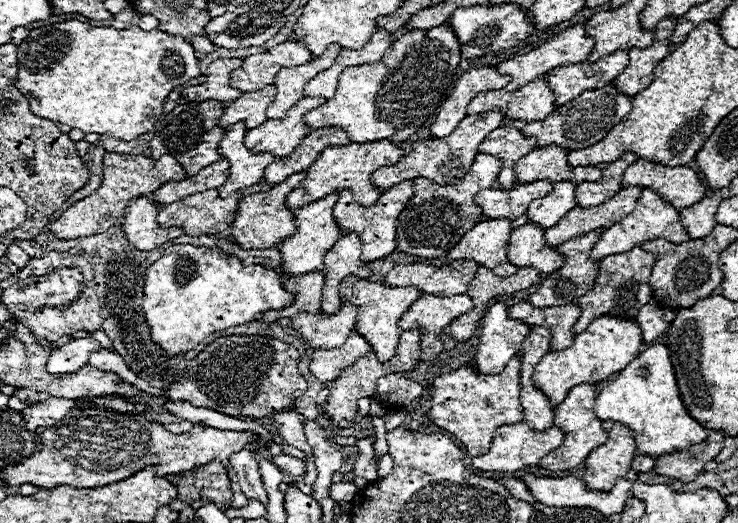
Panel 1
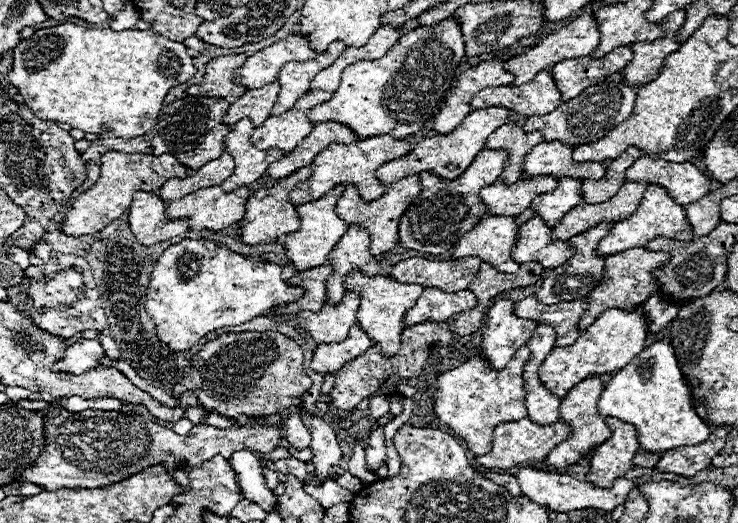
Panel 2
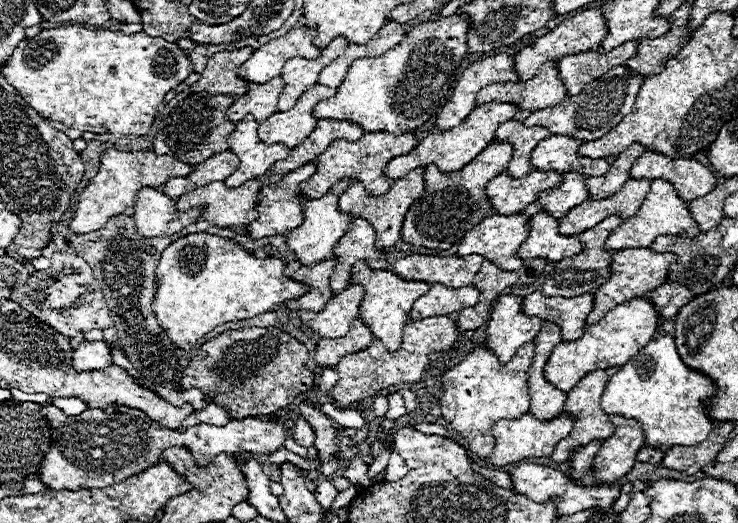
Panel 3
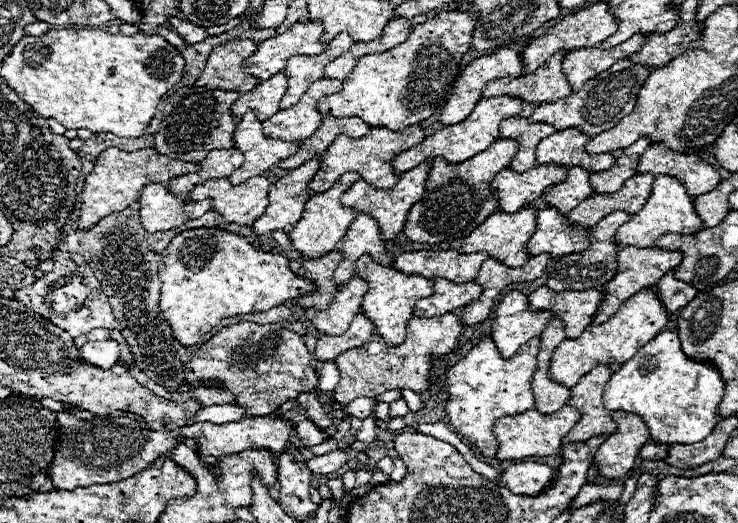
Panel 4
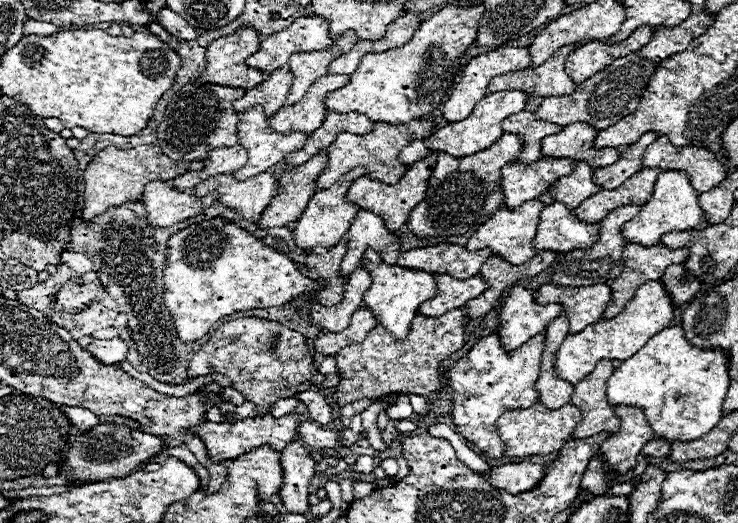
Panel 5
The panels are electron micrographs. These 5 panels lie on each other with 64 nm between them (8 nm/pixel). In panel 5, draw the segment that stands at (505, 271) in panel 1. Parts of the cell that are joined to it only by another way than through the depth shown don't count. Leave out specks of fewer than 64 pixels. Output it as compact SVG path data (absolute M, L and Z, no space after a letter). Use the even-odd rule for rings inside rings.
M530 200L526 204L522 204L516 210L506 210L500 208L494 216L488 218L488 222L484 222L466 242L466 250L482 250L482 248L490 248L492 254L502 256L506 262L510 264L524 264L528 262L528 258L532 258L536 254L536 250L532 248L532 240L536 236L538 230L538 216L542 212L544 204L540 200Z

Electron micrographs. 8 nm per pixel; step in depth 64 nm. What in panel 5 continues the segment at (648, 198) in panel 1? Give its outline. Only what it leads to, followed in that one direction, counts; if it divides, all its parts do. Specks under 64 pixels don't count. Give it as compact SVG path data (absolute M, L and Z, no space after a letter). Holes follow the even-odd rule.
M660 172L654 184L652 198L640 208L636 218L622 226L622 236L630 244L654 246L660 242L660 236L666 232L682 232L682 230L702 230L708 226L704 212L696 202L696 190L692 190L688 176L684 172Z

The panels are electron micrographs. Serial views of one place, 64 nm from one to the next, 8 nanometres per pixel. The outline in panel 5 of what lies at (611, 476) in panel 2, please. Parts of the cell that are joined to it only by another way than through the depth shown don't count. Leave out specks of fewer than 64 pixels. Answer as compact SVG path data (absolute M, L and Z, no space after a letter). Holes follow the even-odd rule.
M618 406L614 412L620 420L620 430L612 434L598 452L602 454L604 470L626 474L636 466L636 456L642 446L654 438L654 430L644 418L644 412L638 408Z

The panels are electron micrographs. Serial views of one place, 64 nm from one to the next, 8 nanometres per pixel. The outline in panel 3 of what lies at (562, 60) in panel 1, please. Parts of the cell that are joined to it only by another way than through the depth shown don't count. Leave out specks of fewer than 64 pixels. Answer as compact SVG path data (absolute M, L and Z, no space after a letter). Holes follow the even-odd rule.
M592 8L592 10L584 10L568 20L564 20L560 26L556 26L554 30L550 30L548 34L544 34L542 38L536 40L536 44L520 50L514 56L514 70L518 74L518 80L524 82L528 78L532 78L542 64L550 62L550 60L560 60L564 56L570 54L580 54L580 52L588 52L588 50L596 50L598 44L604 40L606 36L606 20L600 12L600 8Z

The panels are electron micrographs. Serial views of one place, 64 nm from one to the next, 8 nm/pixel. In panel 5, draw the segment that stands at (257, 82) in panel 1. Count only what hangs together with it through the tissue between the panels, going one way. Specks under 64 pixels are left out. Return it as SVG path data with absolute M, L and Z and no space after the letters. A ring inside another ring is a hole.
M300 16L286 30L262 38L258 52L248 56L246 64L268 76L274 70L284 68L292 54L324 50L328 46L332 46L328 22L318 16Z

